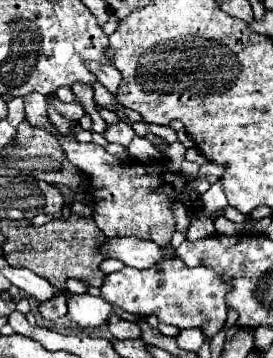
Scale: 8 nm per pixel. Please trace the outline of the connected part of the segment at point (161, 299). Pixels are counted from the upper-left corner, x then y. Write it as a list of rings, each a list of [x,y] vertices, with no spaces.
[[[177,256],[165,258],[147,270],[125,266],[119,272],[103,276],[101,284],[101,298],[125,312],[139,316],[155,314],[159,322],[177,328],[201,328],[209,338],[213,338],[227,320],[227,292],[229,284],[225,284],[213,270],[205,266],[191,268]]]

